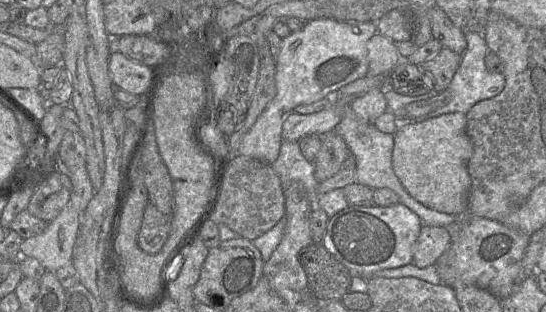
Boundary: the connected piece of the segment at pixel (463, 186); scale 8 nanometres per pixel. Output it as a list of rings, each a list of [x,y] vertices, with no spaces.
[[[453,112],[421,122],[411,122],[394,133],[392,167],[396,177],[407,192],[426,207],[447,214],[468,214],[471,178],[467,164],[473,153],[473,145],[466,130],[464,113]]]

